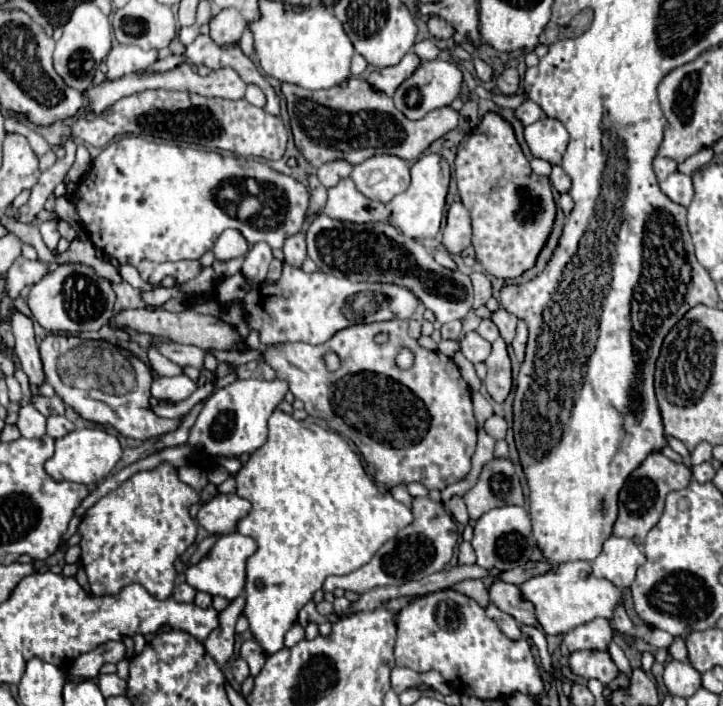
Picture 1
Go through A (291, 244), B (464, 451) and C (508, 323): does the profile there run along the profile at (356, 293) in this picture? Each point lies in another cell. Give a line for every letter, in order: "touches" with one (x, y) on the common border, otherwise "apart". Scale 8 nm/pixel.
A: touches (292, 266)
B: touches (314, 344)
C: apart

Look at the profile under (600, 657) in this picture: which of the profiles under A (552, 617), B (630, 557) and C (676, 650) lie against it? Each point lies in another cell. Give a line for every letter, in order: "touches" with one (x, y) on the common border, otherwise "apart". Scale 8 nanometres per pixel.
A: apart
B: apart
C: apart

